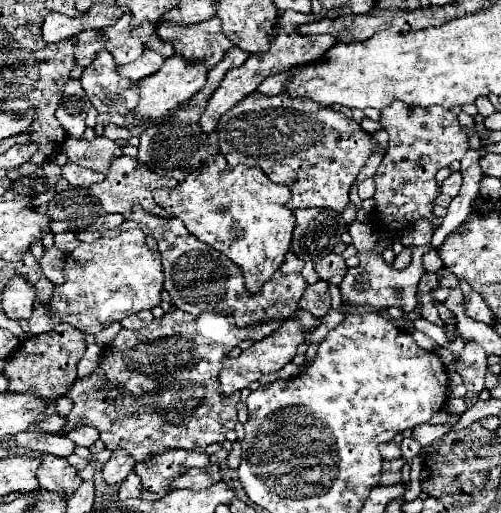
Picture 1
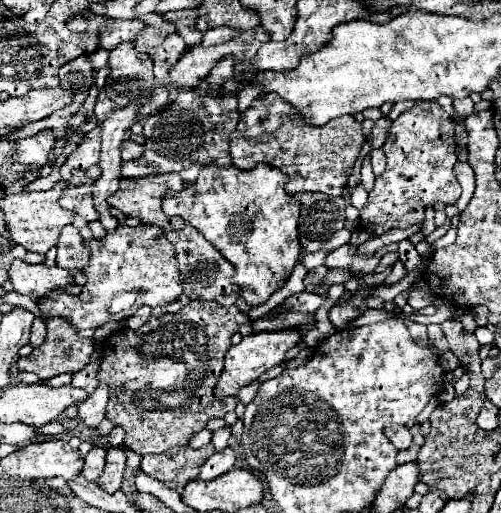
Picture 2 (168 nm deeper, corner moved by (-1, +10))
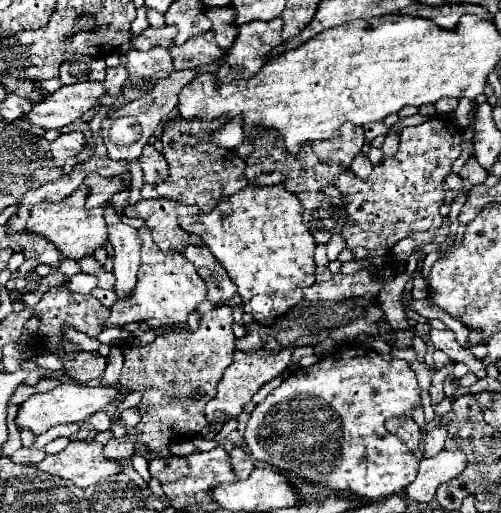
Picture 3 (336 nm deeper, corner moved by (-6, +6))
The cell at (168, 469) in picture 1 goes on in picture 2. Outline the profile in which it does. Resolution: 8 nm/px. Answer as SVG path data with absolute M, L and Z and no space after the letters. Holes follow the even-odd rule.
M205 445L201 449L177 447L169 449L169 453L141 457L141 471L153 479L163 481L169 489L181 493L181 489L197 477L199 465L203 465L205 457L213 453L213 445Z

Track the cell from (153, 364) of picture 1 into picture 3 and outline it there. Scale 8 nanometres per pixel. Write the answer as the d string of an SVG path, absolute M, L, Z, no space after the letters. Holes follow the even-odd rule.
M216 307L208 311L196 331L176 327L174 331L160 333L152 343L144 347L122 345L124 369L120 373L120 385L128 391L140 391L142 419L134 429L140 443L146 443L152 453L162 457L170 455L168 445L188 433L200 431L208 425L204 405L214 399L218 381L234 355L232 333L232 307Z

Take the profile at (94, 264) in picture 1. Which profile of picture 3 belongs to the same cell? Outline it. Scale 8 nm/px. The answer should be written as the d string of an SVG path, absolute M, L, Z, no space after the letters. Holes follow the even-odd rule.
M140 229L142 237L142 265L138 271L138 283L134 295L128 299L118 299L110 309L110 317L106 319L106 327L124 327L126 323L148 323L152 329L172 329L176 325L184 325L188 315L198 309L198 305L206 299L206 283L196 273L194 265L186 261L180 253L162 253L152 239L150 229Z

